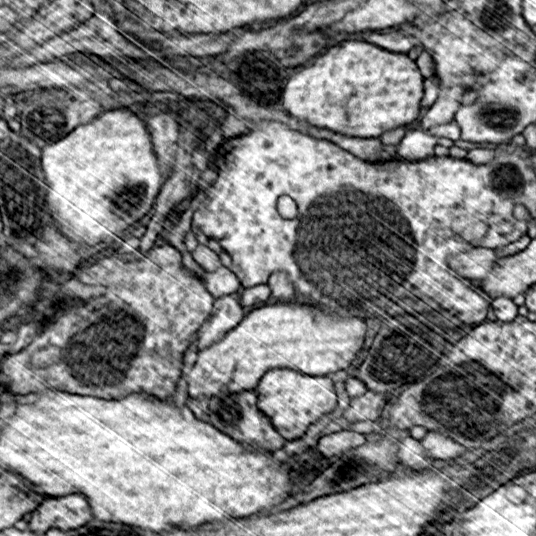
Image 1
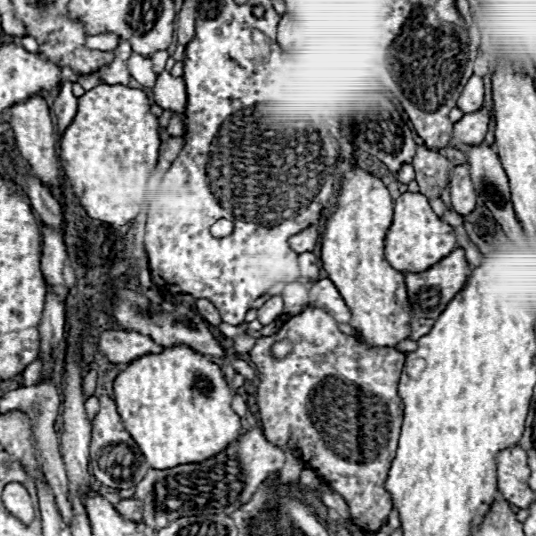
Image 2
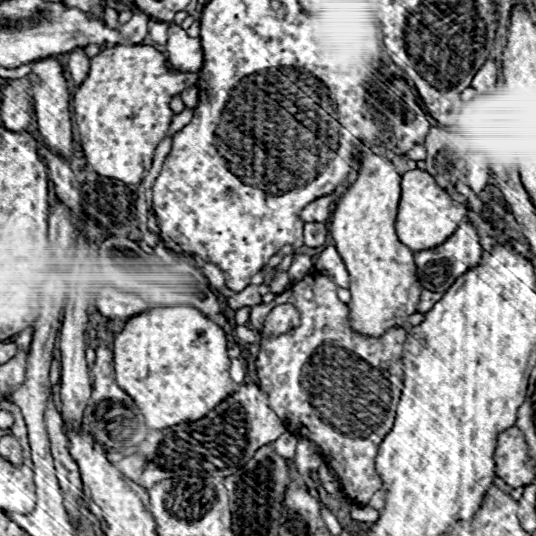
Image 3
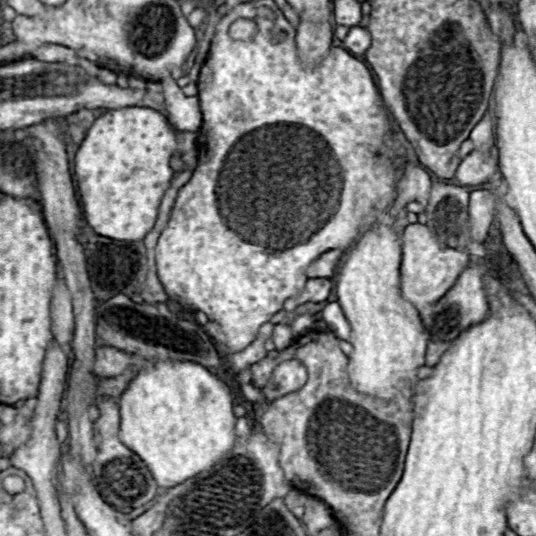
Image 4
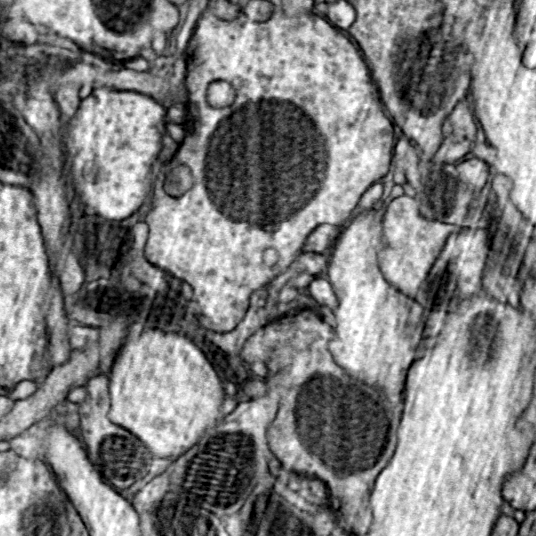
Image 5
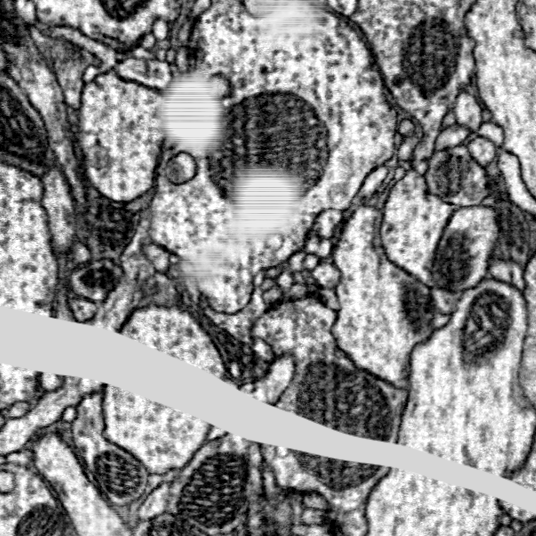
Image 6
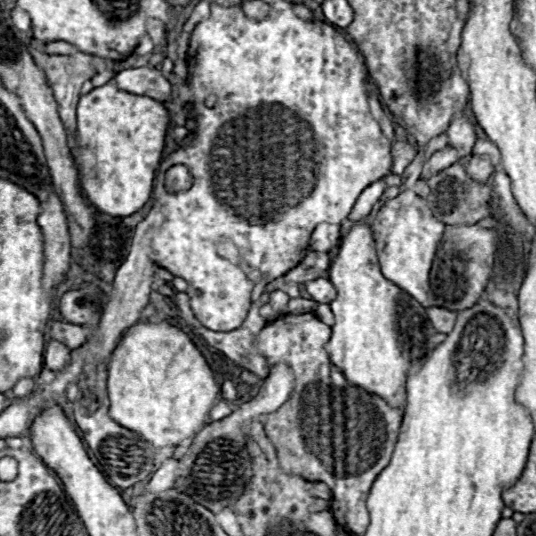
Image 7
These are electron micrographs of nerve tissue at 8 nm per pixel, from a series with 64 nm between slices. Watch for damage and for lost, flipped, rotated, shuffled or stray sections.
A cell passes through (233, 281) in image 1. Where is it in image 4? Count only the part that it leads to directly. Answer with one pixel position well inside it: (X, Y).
(302, 324)

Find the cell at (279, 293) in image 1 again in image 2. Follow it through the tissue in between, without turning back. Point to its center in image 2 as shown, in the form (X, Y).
(306, 241)

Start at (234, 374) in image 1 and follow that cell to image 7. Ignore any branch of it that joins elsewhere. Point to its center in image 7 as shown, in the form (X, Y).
(382, 336)

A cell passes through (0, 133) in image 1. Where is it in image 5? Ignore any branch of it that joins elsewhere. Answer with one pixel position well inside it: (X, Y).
(156, 491)

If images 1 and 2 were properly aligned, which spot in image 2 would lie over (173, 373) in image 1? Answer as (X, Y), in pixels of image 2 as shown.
(381, 353)

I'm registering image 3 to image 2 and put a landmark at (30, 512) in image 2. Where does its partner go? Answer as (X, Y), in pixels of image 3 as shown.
(25, 467)

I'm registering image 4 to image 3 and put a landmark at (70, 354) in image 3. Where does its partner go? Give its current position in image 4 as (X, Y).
(77, 416)

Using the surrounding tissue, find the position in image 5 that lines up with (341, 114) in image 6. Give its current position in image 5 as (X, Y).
(338, 127)

